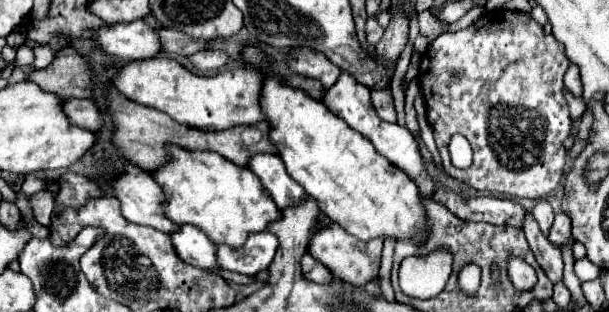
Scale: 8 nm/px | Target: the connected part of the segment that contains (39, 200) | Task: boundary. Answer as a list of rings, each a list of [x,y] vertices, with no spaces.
[[[43,189],[34,194],[34,218],[40,224],[51,229],[54,195]]]

